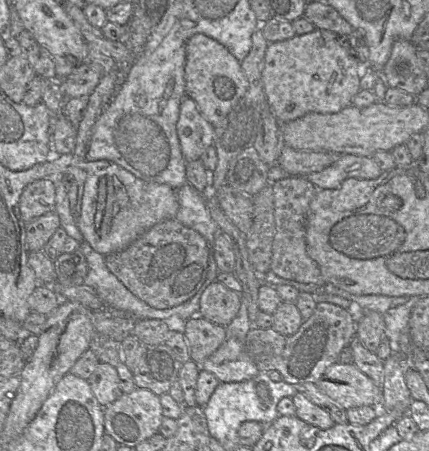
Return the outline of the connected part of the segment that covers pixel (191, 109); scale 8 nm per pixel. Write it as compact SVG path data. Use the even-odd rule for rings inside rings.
M188 96L180 104L177 134L186 162L198 160L206 149L214 146L214 127L200 113L197 104Z

